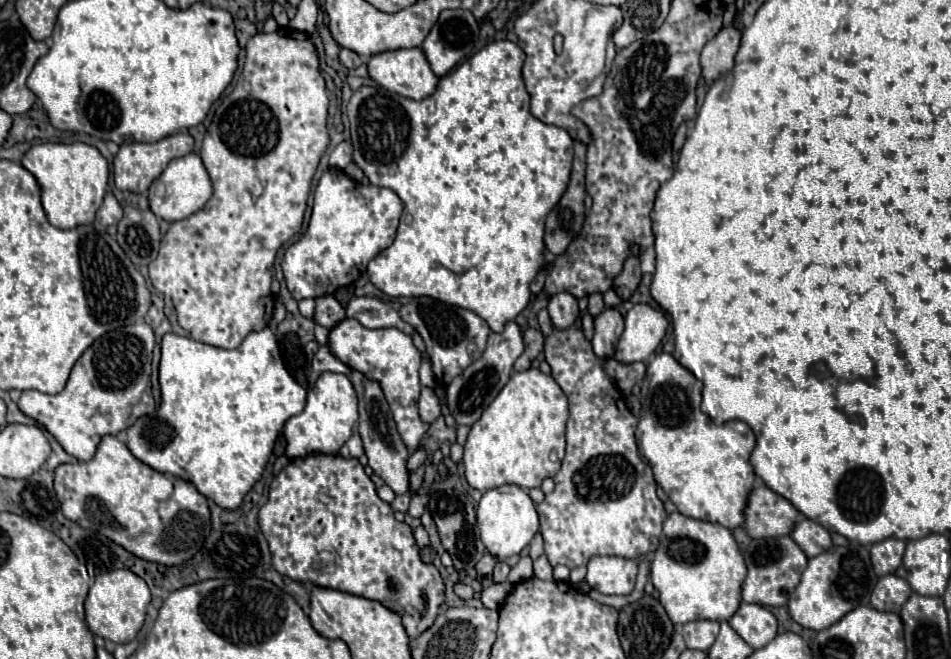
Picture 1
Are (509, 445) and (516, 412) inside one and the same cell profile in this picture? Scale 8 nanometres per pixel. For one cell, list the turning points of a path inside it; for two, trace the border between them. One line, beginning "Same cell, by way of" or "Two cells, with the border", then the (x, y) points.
Same cell, by way of (519, 430)

